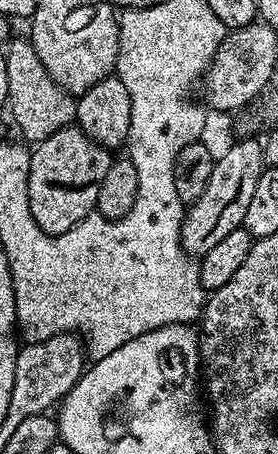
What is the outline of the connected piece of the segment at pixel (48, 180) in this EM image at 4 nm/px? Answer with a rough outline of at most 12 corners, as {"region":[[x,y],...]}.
{"region":[[75,124],[31,151],[30,212],[61,234],[95,211],[113,151]]}

